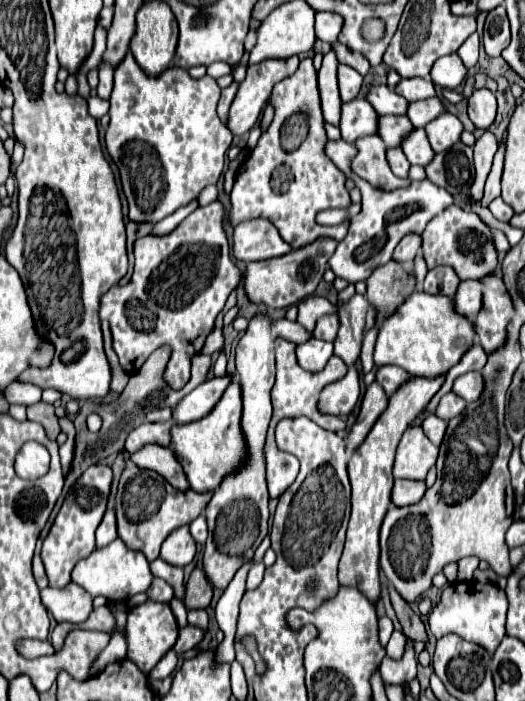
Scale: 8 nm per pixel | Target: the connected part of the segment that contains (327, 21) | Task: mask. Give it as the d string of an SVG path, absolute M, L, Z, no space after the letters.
M316 13L316 37L334 43L342 29L342 17L338 13Z

